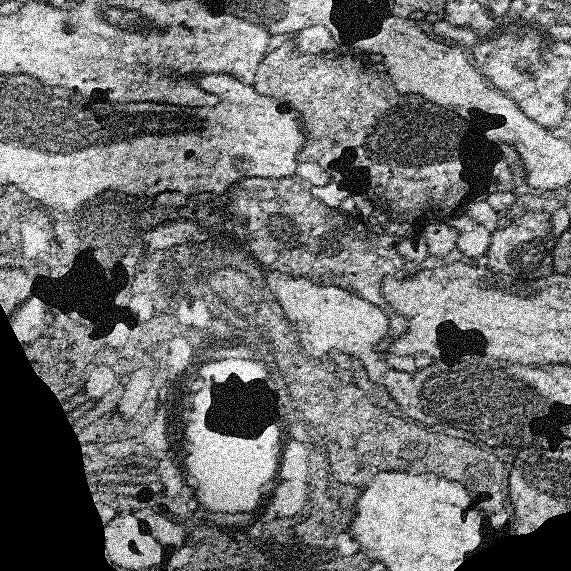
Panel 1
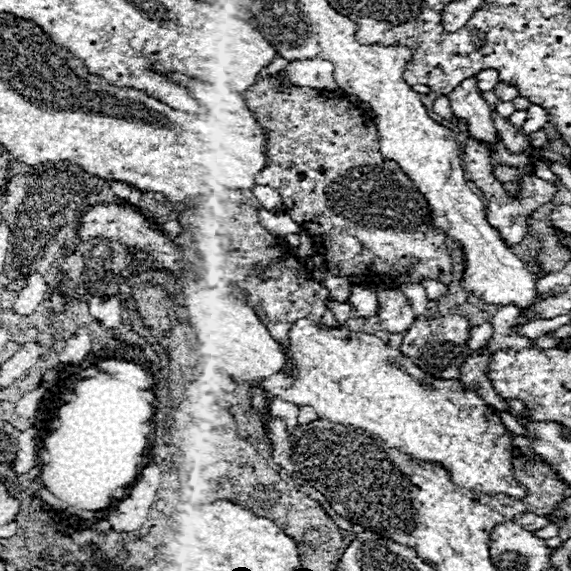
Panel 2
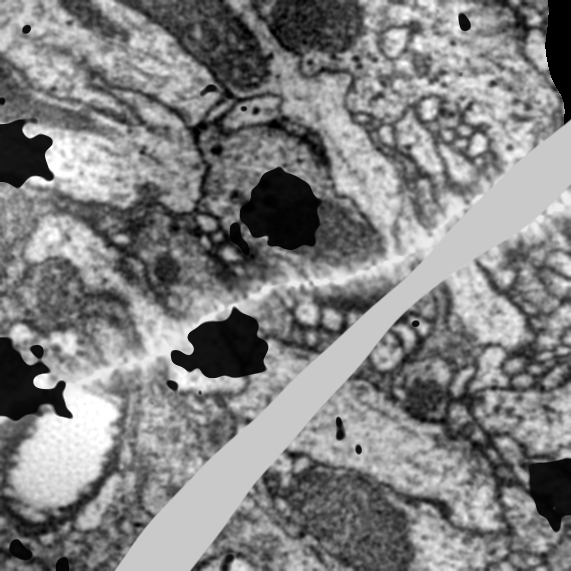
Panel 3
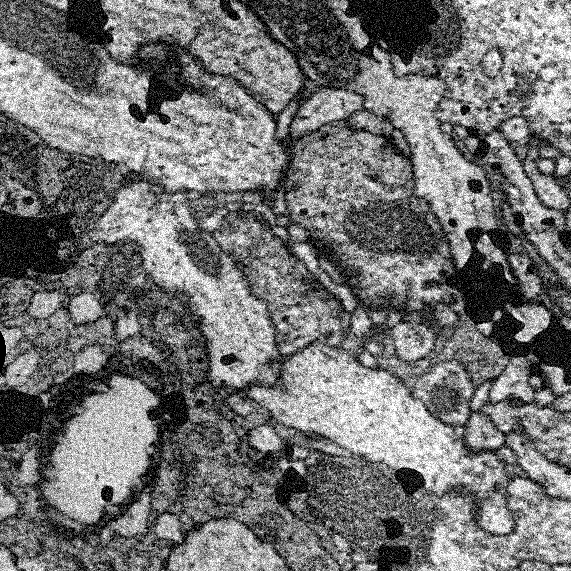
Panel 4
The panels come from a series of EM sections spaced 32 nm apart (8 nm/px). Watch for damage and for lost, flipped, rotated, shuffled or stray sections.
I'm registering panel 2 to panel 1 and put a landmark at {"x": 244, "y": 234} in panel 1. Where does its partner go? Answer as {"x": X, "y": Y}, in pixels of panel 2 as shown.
{"x": 187, "y": 250}

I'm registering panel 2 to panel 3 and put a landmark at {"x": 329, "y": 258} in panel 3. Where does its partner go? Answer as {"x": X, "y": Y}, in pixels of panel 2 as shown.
{"x": 375, "y": 221}

